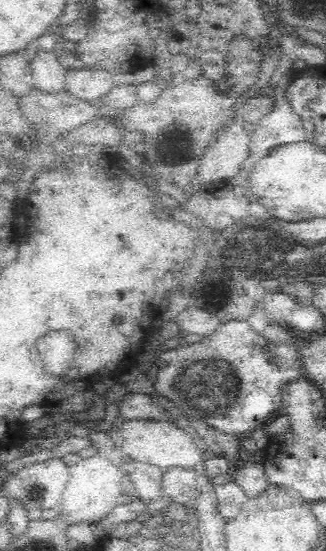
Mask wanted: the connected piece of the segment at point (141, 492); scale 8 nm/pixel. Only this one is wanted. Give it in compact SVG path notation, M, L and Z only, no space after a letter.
M131 460L128 463L128 477L126 483L134 483L131 489L131 496L142 499L147 504L155 500L164 499L162 491L163 470L148 463L138 463Z

